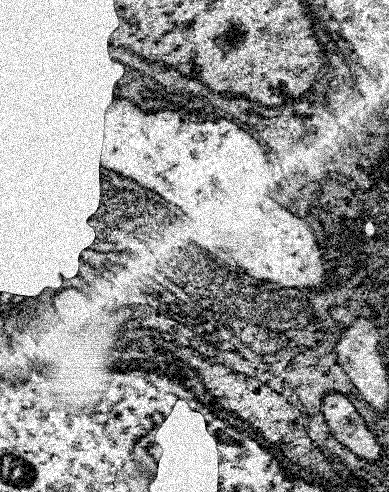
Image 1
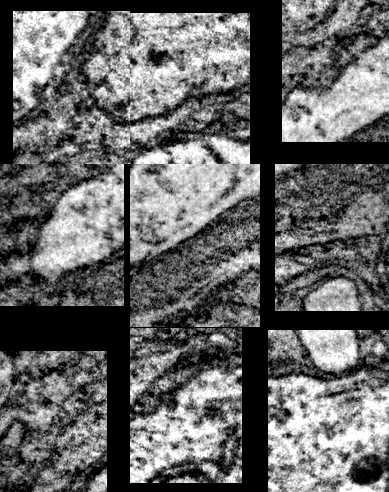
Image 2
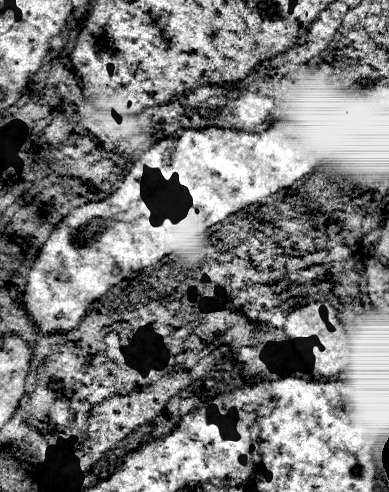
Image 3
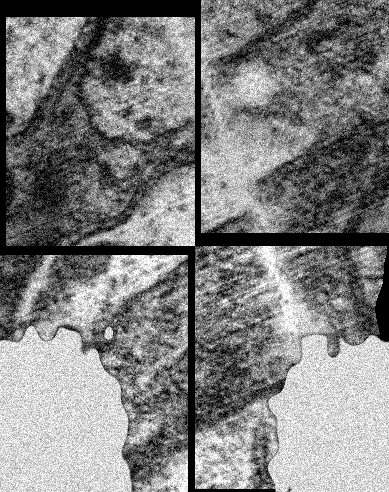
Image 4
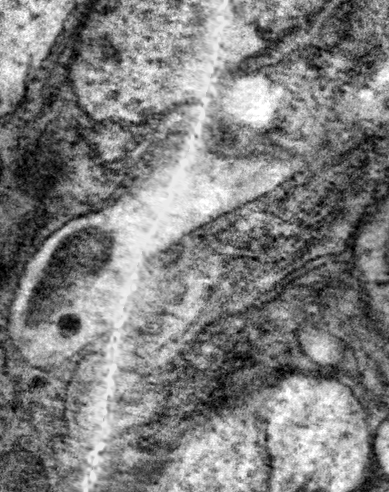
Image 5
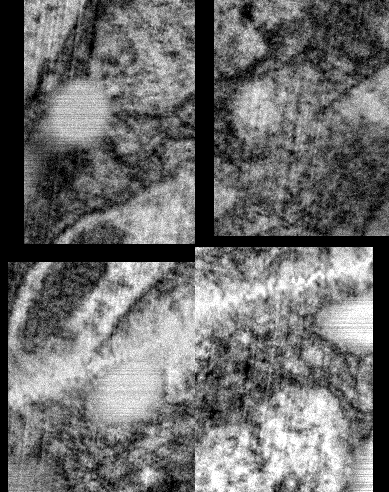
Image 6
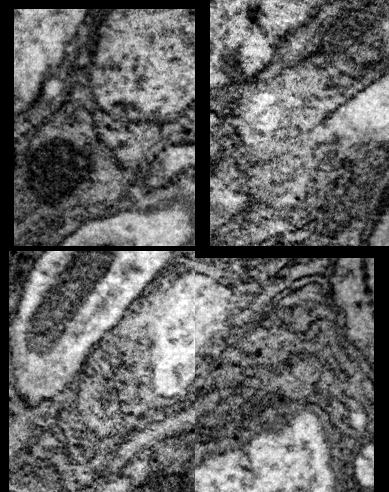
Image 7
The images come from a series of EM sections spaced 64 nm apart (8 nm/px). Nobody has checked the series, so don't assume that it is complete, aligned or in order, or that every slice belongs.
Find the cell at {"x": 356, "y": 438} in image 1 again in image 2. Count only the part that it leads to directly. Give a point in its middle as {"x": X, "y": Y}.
{"x": 13, "y": 438}

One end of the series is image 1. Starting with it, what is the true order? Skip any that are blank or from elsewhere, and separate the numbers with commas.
1, 2, 3, 4, 5, 6, 7

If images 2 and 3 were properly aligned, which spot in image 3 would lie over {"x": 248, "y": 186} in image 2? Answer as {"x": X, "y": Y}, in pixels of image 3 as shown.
{"x": 248, "y": 187}

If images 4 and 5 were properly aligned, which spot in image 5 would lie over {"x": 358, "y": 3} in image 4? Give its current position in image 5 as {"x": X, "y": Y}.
{"x": 359, "y": 18}

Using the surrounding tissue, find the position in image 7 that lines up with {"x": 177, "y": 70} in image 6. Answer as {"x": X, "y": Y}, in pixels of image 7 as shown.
{"x": 179, "y": 76}

